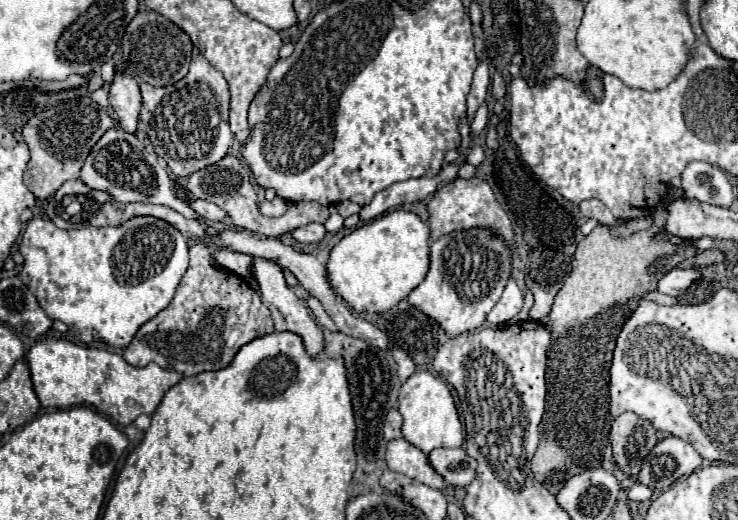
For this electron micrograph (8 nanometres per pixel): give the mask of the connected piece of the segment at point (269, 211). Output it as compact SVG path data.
M274 198L272 202L264 202L262 204L262 214L264 216L282 216L286 210L288 210L288 202L286 200L282 200L282 198Z

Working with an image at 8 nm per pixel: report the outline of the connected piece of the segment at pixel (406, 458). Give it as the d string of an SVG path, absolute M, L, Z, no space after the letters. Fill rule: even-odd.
M404 438L388 442L388 446L386 446L386 464L388 464L390 470L406 474L412 480L418 478L418 482L422 482L430 488L444 490L448 486L444 482L444 478L432 470L430 462L428 462L428 456L424 452L420 452L416 446L408 444Z

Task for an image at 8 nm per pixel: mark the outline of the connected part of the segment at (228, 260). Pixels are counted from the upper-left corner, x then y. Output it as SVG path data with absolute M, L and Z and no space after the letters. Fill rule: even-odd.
M216 248L214 258L216 258L216 262L218 262L220 266L224 266L226 270L242 276L244 280L250 278L254 256L244 254L244 252L236 252L236 250L232 250L232 248Z

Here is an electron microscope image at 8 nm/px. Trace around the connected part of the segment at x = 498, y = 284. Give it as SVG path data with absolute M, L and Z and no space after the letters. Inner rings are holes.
M472 228L472 230L458 230L458 232L452 232L452 234L446 234L440 240L430 244L430 270L428 270L426 278L410 292L408 302L416 310L420 310L422 314L436 320L448 336L474 332L484 324L486 314L500 300L500 296L504 292L504 286L510 278L510 268L512 268L510 262L512 262L510 250L506 248L504 240L494 236L490 230Z

